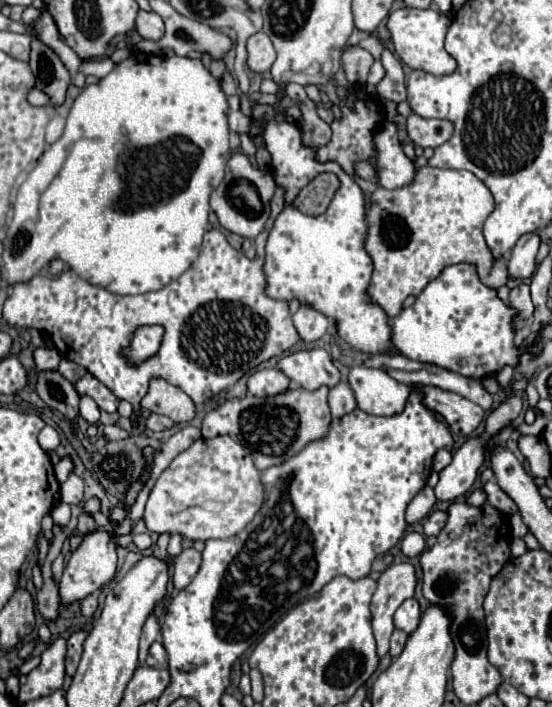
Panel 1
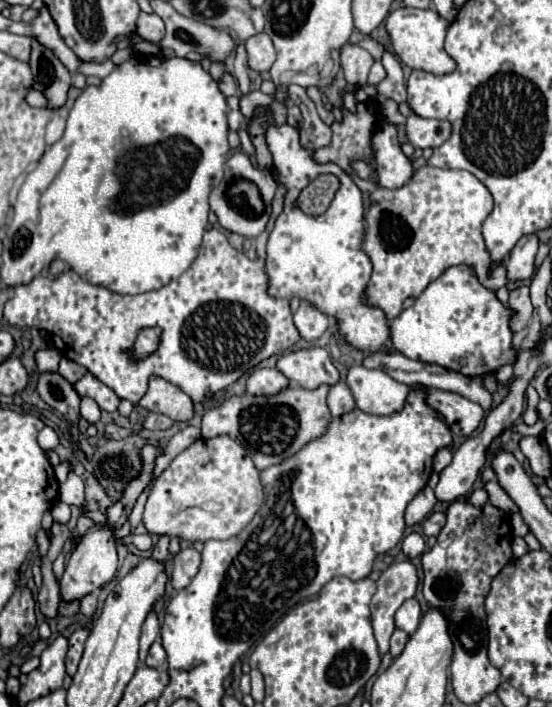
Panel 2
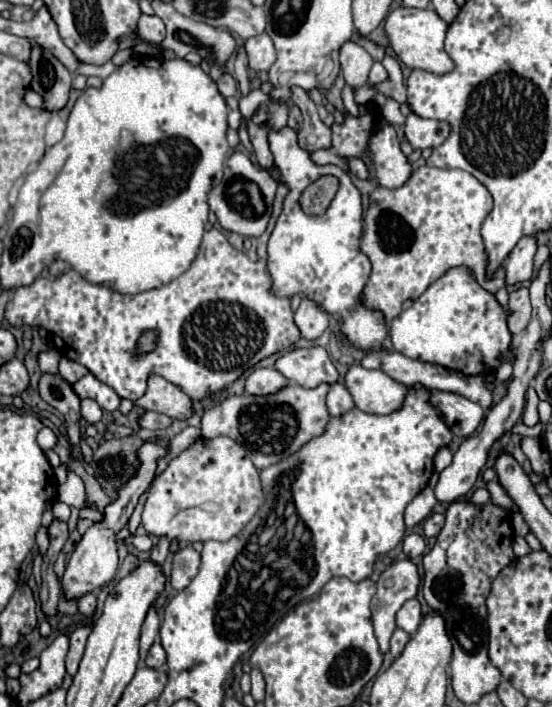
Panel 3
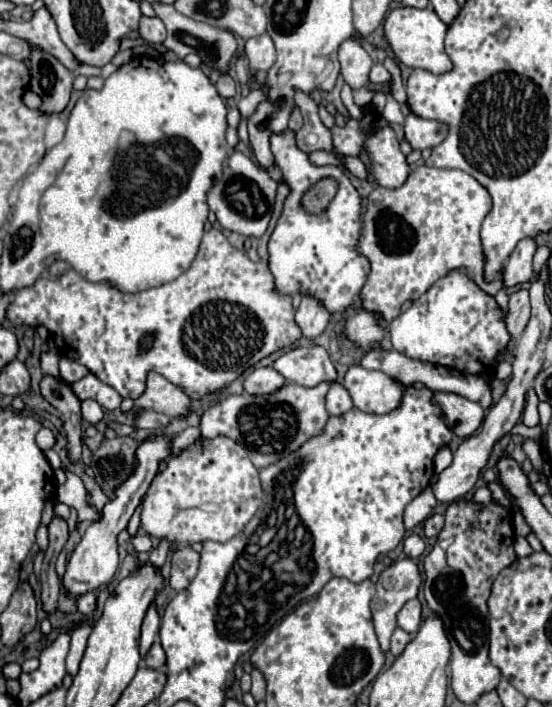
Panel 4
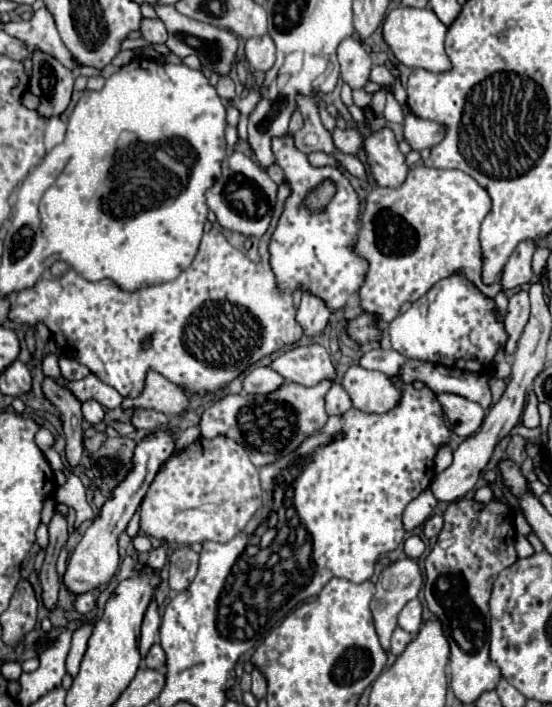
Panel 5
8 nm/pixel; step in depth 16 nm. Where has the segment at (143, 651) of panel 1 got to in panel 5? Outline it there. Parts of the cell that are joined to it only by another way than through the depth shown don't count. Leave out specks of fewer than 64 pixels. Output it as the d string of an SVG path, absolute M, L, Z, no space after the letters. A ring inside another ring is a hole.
M152 598L150 604L148 604L148 608L146 608L144 622L142 622L142 634L140 634L140 654L142 656L146 656L146 652L150 650L150 646L156 642L158 626L160 626L158 602L156 602L156 598Z

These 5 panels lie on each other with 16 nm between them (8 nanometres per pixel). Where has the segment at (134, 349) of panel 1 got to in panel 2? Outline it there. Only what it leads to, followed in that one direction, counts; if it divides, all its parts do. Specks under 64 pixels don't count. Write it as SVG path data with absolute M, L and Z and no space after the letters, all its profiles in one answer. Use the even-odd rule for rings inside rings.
M158 328L142 330L138 334L138 338L136 338L136 344L134 344L134 356L142 358L142 356L148 356L150 352L154 352L156 346L158 346L158 338L160 338L160 330Z

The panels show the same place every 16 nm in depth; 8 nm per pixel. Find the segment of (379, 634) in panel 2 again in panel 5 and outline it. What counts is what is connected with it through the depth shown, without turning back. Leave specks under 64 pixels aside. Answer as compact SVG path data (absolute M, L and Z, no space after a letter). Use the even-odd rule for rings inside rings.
M404 558L404 560L398 560L390 566L386 566L382 570L382 574L378 576L378 582L376 582L376 594L372 598L372 614L374 614L374 624L376 624L376 632L380 636L380 644L384 650L390 650L390 636L394 632L394 628L398 626L398 614L400 610L414 598L418 598L418 592L424 584L424 578L422 578L422 570L420 566L412 560L412 558Z

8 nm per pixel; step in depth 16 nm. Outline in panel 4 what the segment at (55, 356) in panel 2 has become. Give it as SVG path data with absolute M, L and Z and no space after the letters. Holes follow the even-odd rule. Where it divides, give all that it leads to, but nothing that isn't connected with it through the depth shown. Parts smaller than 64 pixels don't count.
M56 352L42 354L40 364L42 364L42 372L44 374L48 374L48 376L60 376L60 370L58 370L58 354Z

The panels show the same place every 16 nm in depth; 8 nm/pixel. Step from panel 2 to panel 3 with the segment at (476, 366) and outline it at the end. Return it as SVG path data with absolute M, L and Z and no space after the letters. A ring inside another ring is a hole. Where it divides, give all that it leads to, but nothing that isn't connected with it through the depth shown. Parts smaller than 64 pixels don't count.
M452 268L440 280L436 280L418 300L414 300L414 304L408 310L404 310L398 318L394 318L388 330L390 330L390 340L392 340L394 350L398 350L400 354L414 358L414 360L440 364L458 372L462 370L464 374L476 376L476 374L486 374L486 372L496 370L500 360L510 356L508 346L510 346L512 336L506 326L506 316L508 312L496 302L492 294L482 290L476 284L476 280L468 276L466 268Z

